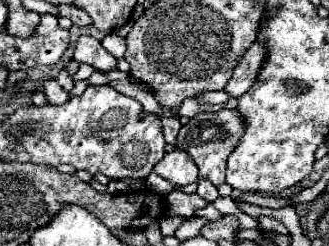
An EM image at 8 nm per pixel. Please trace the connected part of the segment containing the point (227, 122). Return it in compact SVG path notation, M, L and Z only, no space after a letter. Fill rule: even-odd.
M225 109L219 113L199 113L195 119L191 119L187 125L181 127L177 135L177 149L187 151L195 165L199 167L199 177L209 179L213 185L219 185L225 181L225 165L227 155L235 151L235 143L243 137L243 119L239 119L237 111Z

